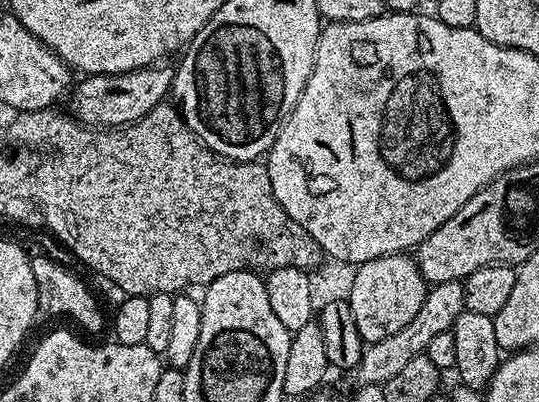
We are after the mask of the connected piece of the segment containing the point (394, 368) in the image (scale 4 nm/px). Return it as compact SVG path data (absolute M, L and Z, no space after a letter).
M462 281L436 282L428 289L424 303L417 311L417 316L409 321L400 331L385 336L383 340L370 343L364 349L359 365L353 371L356 383L365 386L382 384L399 371L404 364L409 364L413 356L425 354L429 343L437 337L437 332L445 332L455 325L457 316L461 316L465 309L465 292Z

